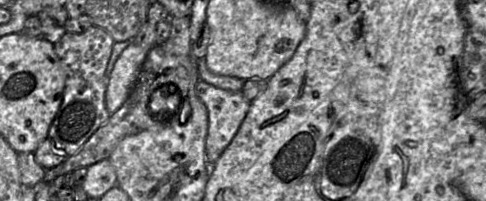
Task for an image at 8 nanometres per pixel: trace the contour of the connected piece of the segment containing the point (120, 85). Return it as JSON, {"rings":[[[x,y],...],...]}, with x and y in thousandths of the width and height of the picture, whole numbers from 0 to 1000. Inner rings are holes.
{"rings":[[[267,219],[245,274],[228,353],[216,458],[224,567],[239,557],[265,478],[309,239]]]}

